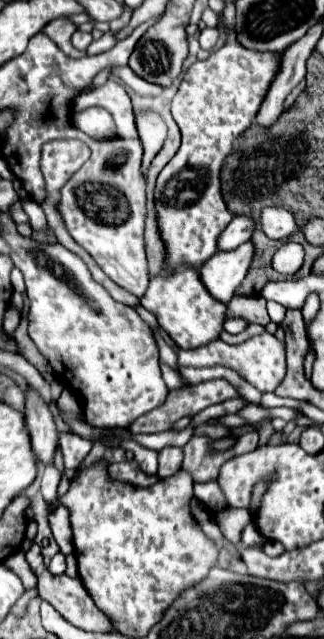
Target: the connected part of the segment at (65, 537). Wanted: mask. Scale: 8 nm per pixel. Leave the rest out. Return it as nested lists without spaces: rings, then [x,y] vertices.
[[[57,504],[49,514],[49,524],[53,530],[53,536],[61,548],[63,554],[73,552],[73,532],[71,532],[71,520],[69,510],[63,504]]]

